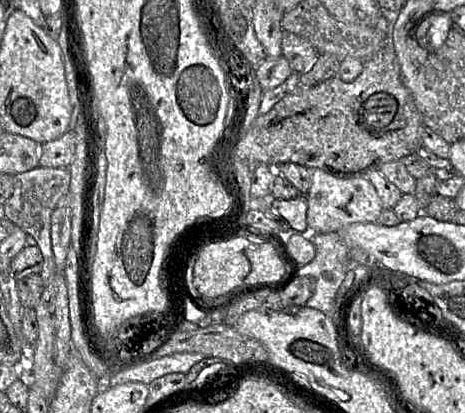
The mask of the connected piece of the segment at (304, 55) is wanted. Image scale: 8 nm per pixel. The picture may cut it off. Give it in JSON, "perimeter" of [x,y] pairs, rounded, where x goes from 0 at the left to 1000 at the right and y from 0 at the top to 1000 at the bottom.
{"perimeter":[[[622,75],[606,77],[606,133],[622,150],[632,177],[660,172],[684,138],[677,114],[656,92]]]}

